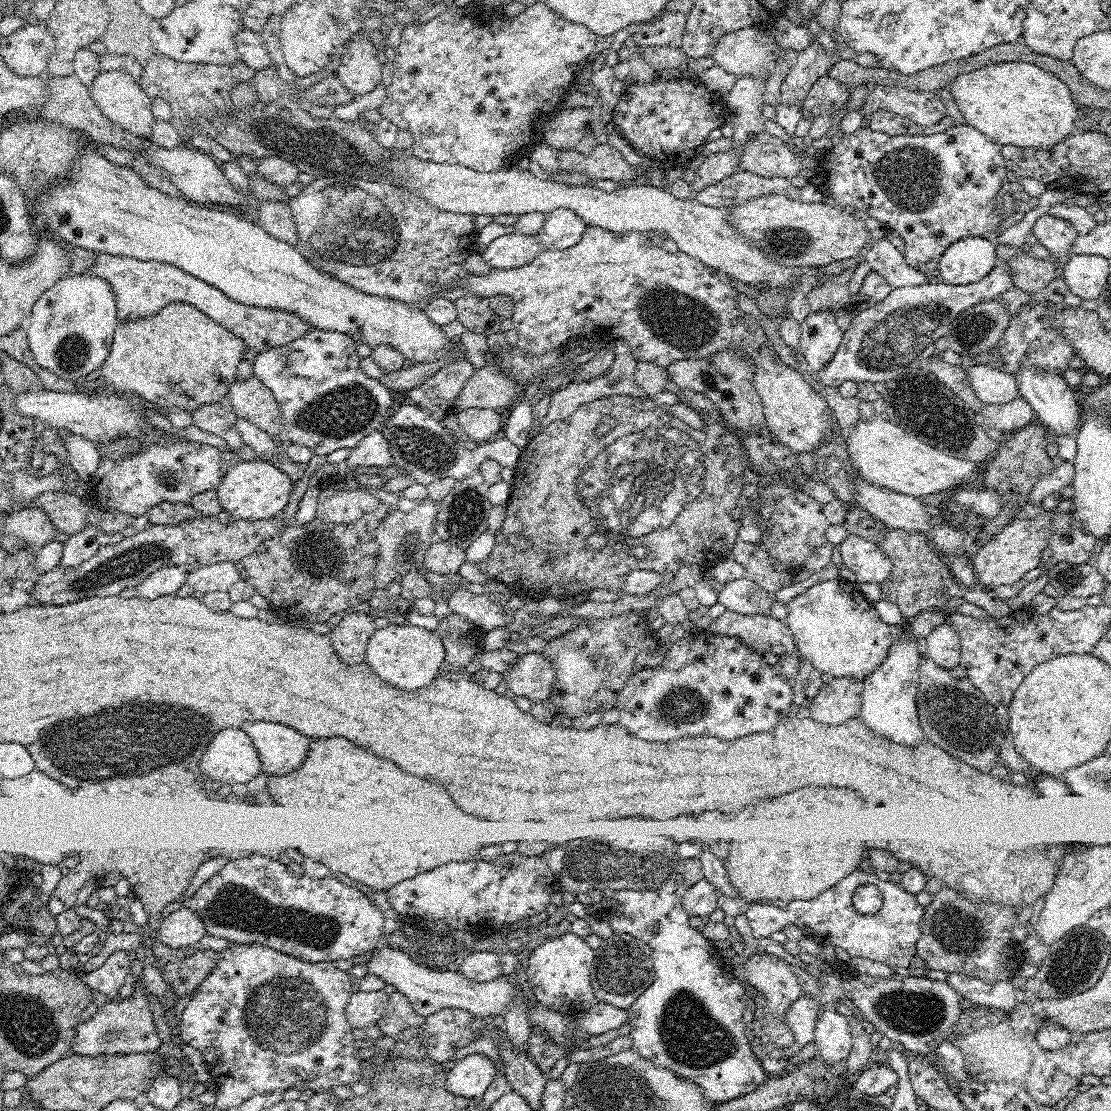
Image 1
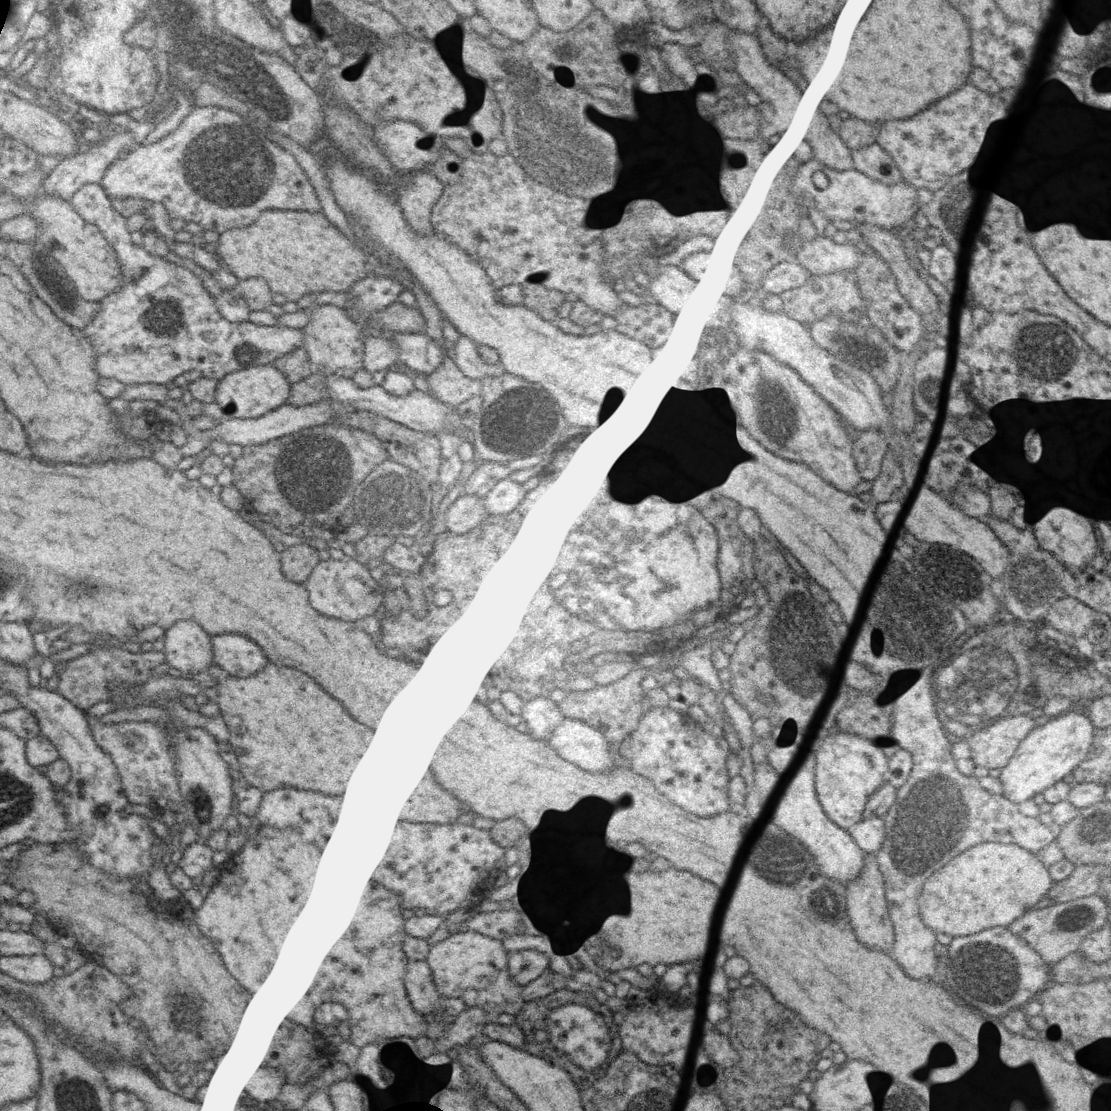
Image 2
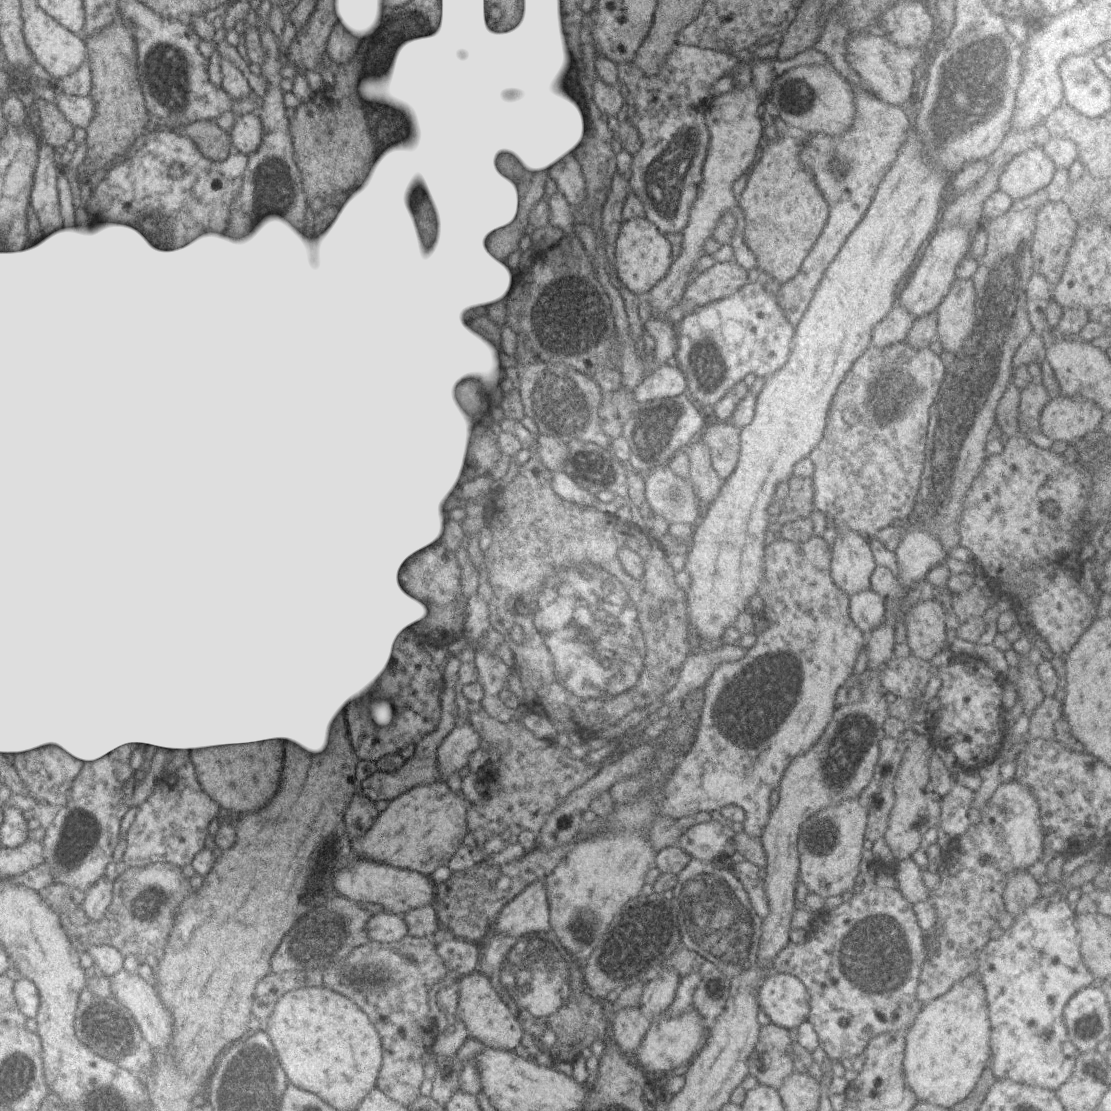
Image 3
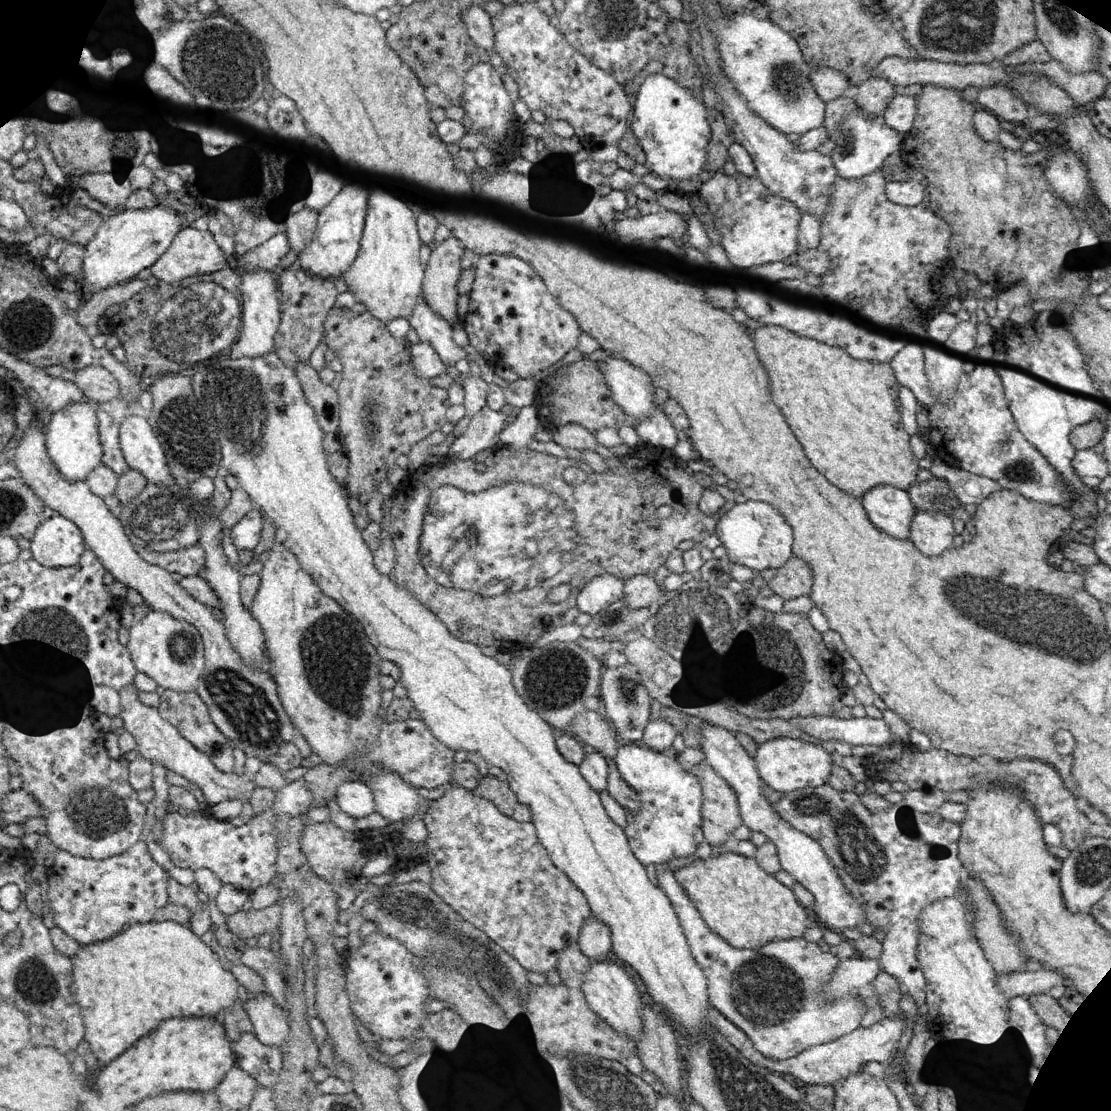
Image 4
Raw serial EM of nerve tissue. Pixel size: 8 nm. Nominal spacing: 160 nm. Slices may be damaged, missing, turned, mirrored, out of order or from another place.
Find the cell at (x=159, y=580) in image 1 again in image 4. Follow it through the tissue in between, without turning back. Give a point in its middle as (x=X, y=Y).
(x=866, y=732)

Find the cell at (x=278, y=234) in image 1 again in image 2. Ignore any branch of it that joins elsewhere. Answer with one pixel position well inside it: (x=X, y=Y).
(x=418, y=194)

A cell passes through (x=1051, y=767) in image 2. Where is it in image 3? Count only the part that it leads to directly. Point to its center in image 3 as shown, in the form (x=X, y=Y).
(x=517, y=1087)

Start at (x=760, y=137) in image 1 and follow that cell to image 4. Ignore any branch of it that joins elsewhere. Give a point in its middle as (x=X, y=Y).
(x=156, y=739)

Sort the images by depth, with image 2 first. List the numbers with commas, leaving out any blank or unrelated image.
2, 4, 3, 1

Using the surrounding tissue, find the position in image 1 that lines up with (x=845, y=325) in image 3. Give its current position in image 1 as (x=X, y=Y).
(x=293, y=282)

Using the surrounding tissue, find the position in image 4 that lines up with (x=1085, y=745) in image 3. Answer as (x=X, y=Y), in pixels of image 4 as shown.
(x=141, y=933)

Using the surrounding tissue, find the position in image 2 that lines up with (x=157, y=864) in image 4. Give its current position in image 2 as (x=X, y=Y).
(x=900, y=171)

